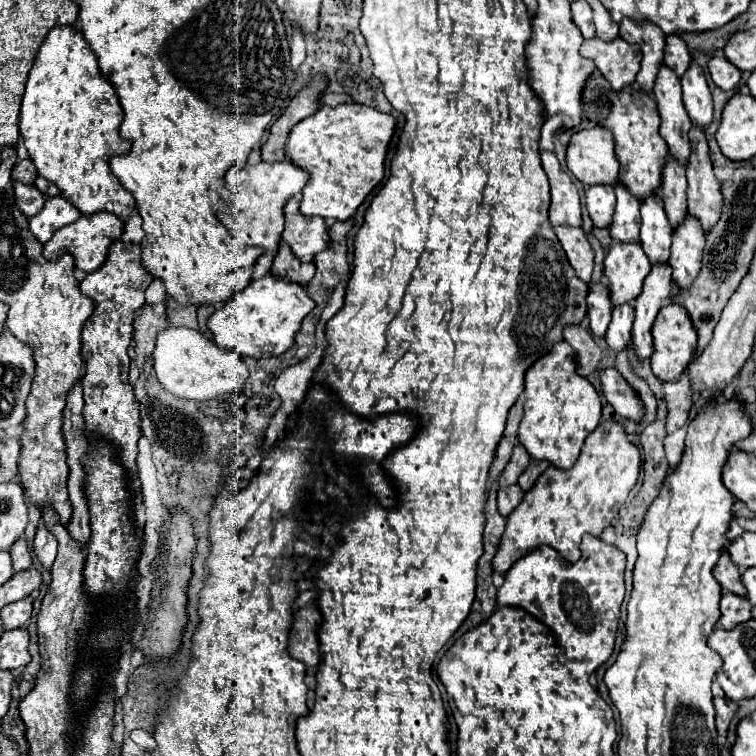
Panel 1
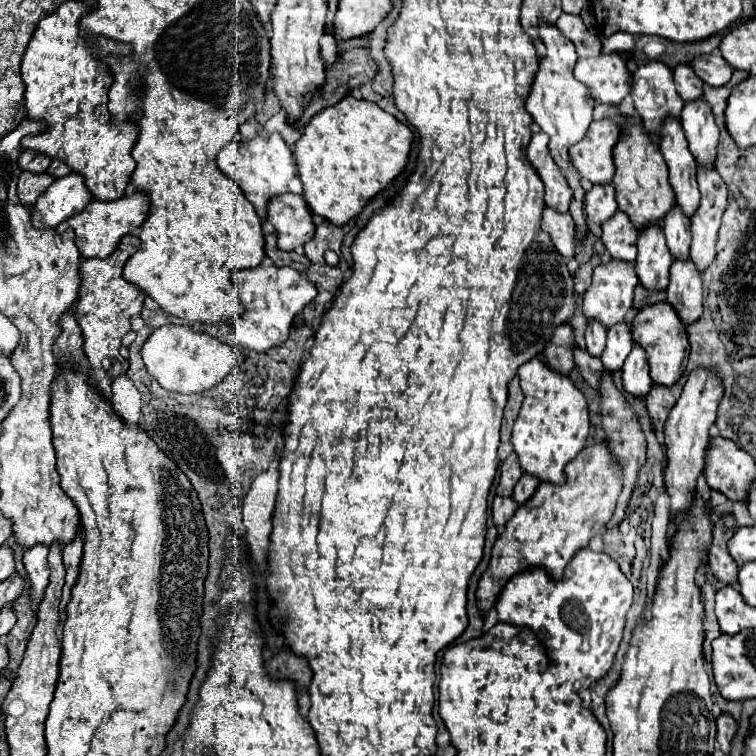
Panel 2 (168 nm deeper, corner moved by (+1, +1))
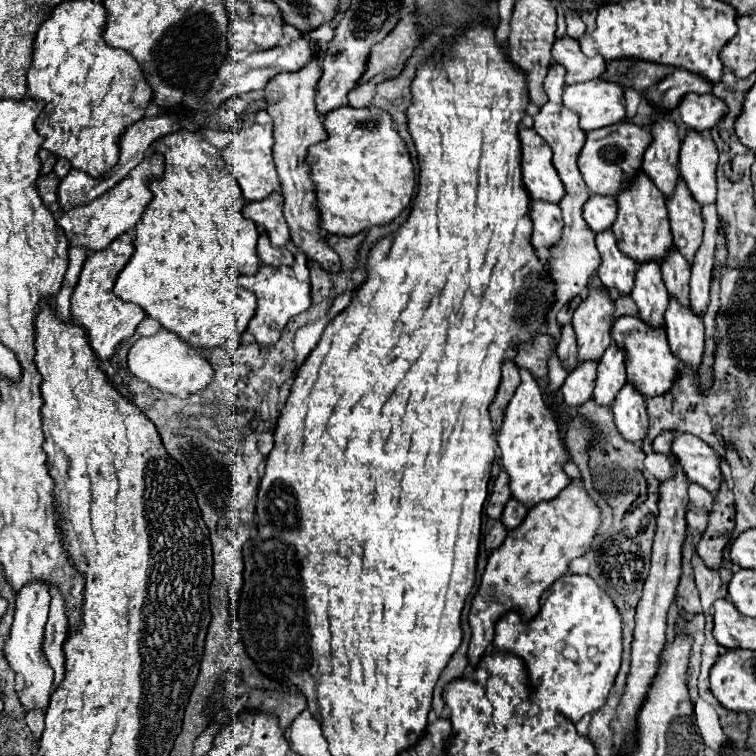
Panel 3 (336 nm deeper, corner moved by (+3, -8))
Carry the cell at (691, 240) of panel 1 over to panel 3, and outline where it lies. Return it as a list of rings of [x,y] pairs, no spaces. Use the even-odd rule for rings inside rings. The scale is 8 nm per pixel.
[[[670,300],[666,310],[666,336],[672,354],[688,364],[694,372],[702,364],[704,352],[704,324],[700,318],[692,316],[690,308],[682,308]]]

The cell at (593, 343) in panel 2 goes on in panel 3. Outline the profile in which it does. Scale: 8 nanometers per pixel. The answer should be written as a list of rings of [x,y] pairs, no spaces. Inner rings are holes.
[[[580,364],[570,376],[566,378],[562,386],[564,404],[566,406],[582,406],[586,400],[590,400],[596,380],[596,364]]]

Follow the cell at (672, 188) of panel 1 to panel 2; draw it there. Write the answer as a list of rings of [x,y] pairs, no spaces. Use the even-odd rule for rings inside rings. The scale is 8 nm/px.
[[[678,203],[662,219],[662,229],[666,233],[666,243],[668,243],[668,249],[672,251],[672,257],[680,257],[680,259],[688,257],[690,219],[688,219],[688,215],[684,215],[684,211],[680,209]]]

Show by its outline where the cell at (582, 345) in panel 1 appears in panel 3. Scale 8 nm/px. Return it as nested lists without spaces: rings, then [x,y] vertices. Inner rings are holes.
[[[538,334],[538,336],[534,336],[534,340],[518,346],[514,364],[518,368],[528,370],[534,378],[546,378],[546,372],[548,372],[546,364],[548,364],[548,356],[550,356],[552,348],[554,348],[554,342],[550,340],[550,336]]]

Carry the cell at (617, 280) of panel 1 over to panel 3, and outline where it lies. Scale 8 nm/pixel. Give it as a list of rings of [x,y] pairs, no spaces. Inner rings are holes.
[[[604,288],[590,290],[586,300],[574,310],[572,326],[576,332],[578,344],[578,364],[594,360],[598,362],[606,348],[612,344],[610,328],[612,328],[612,312],[614,302],[612,294]]]

